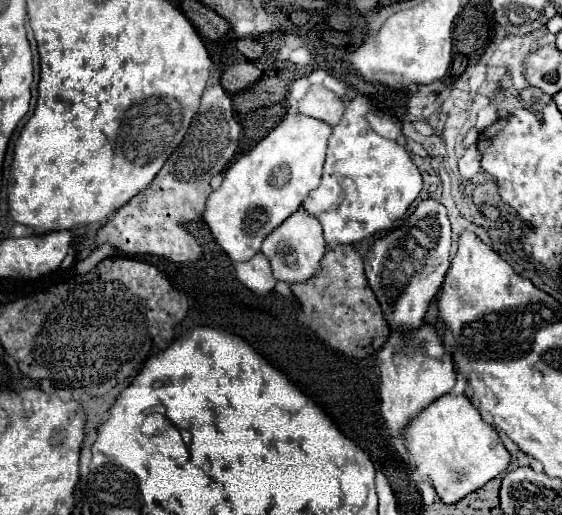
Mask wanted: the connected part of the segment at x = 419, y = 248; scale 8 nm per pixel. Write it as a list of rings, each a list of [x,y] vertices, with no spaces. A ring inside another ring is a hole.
[[[432,198],[422,200],[402,226],[398,226],[384,238],[374,240],[370,252],[364,258],[364,270],[366,270],[368,284],[382,306],[382,314],[392,328],[398,328],[400,332],[408,332],[410,328],[418,328],[422,324],[428,312],[428,306],[436,298],[444,282],[444,276],[450,268],[448,254],[450,254],[450,222],[446,216],[446,208],[438,200],[432,200]]]

